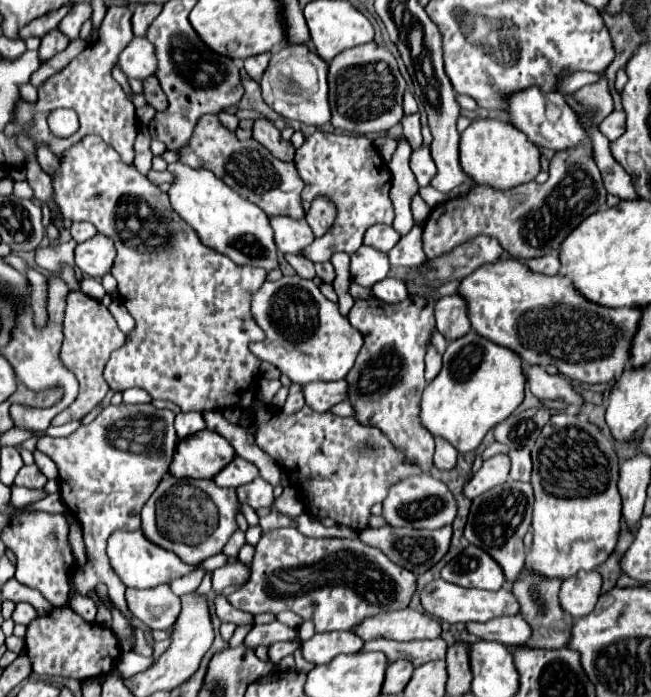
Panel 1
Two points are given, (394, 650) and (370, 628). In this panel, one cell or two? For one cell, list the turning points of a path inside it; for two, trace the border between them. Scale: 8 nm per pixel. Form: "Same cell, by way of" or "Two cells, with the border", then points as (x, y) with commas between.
Two cells, with the border (366, 642), (380, 638), (393, 639), (393, 641), (400, 642), (411, 642), (416, 640), (438, 639), (441, 637)

